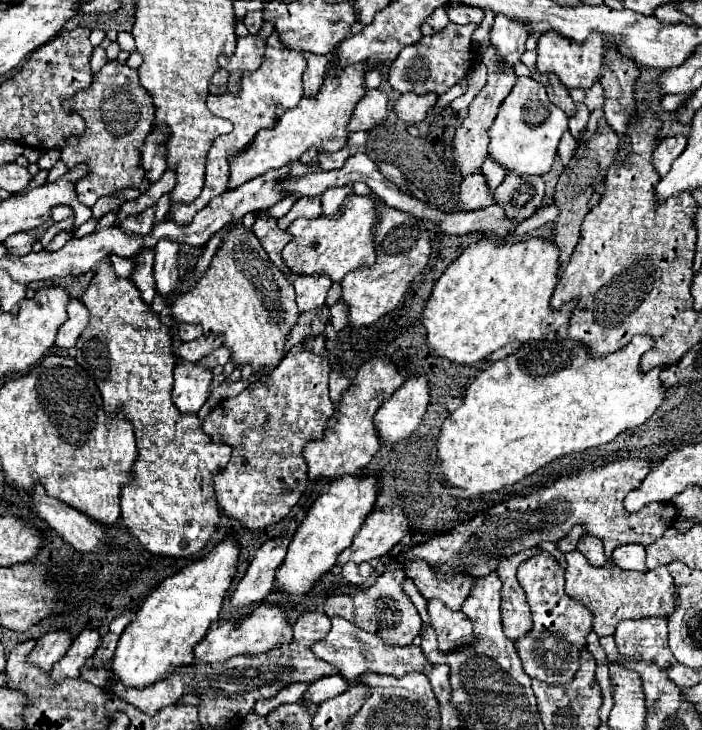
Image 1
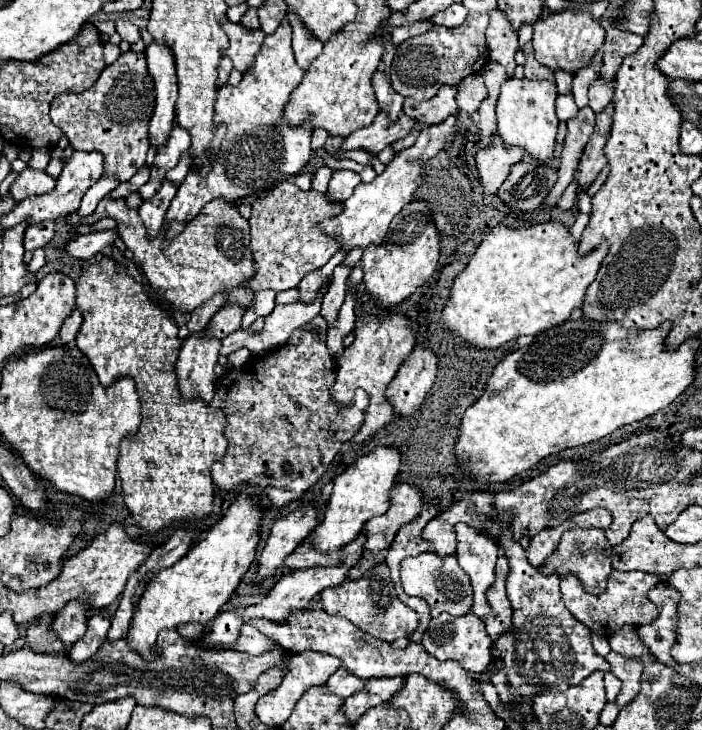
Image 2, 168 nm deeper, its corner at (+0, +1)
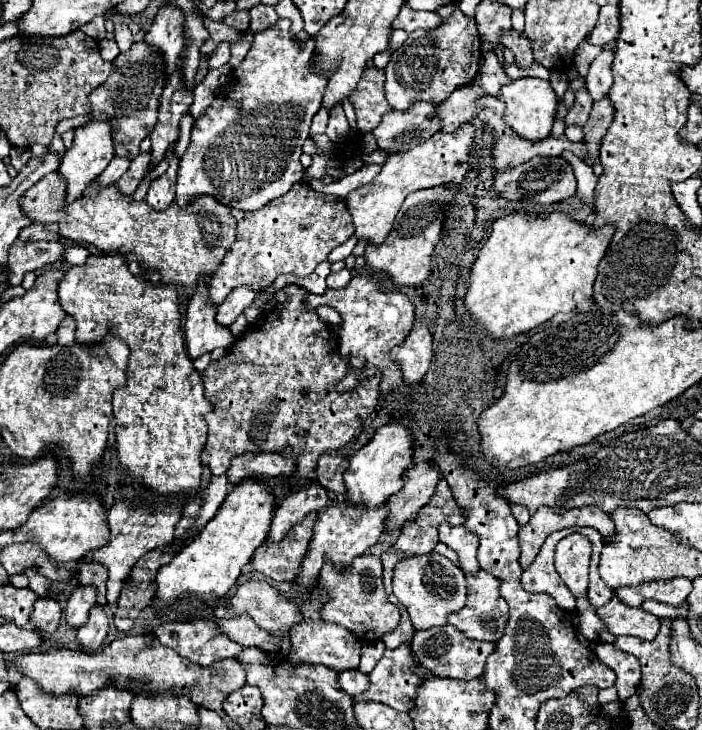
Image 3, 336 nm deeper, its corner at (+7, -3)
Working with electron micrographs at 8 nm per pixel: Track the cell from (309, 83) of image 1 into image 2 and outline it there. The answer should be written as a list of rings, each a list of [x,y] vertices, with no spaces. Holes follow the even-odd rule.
[[[293,14],[287,16],[287,20],[293,26],[293,50],[295,50],[295,60],[297,64],[305,70],[309,70],[311,62],[321,54],[323,44],[317,42],[317,38],[309,38],[309,34],[305,34],[305,28],[301,26],[301,22],[297,22],[297,18],[293,18]]]

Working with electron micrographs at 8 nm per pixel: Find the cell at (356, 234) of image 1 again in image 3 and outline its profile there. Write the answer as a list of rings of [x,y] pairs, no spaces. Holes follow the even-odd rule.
[[[466,124],[456,132],[438,132],[424,144],[408,150],[408,152],[394,152],[382,166],[382,172],[364,188],[354,190],[346,198],[346,206],[352,214],[352,222],[356,226],[356,236],[366,238],[374,244],[380,244],[392,230],[392,222],[410,192],[422,188],[434,188],[438,184],[460,184],[468,172],[470,152],[474,148],[474,126]]]

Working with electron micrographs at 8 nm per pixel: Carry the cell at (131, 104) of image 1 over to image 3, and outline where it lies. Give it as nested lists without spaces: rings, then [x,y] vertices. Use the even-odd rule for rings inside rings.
[[[134,42],[128,52],[120,52],[118,58],[112,62],[114,70],[110,78],[90,94],[92,104],[92,120],[106,120],[112,122],[114,130],[114,146],[116,154],[136,158],[140,154],[140,142],[150,136],[158,116],[158,102],[162,90],[166,86],[166,60],[158,50],[150,44]]]

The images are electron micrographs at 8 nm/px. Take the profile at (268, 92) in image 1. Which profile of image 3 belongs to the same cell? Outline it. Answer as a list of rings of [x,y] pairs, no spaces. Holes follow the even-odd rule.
[[[280,18],[274,26],[256,32],[252,48],[236,70],[230,72],[230,86],[222,86],[216,100],[206,108],[206,112],[194,122],[190,146],[180,158],[178,184],[176,184],[176,204],[186,206],[198,194],[208,194],[218,198],[228,208],[238,210],[258,210],[266,202],[286,194],[304,176],[304,166],[300,164],[302,144],[310,134],[312,116],[322,106],[322,96],[328,84],[328,72],[310,70],[316,52],[316,40],[308,38],[300,42],[290,32],[290,20]]]

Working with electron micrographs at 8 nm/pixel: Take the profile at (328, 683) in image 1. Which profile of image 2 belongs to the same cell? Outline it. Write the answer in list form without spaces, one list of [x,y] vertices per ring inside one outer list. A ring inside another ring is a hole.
[[[339,668],[339,670],[327,680],[327,684],[325,684],[327,692],[337,694],[337,696],[341,696],[341,698],[347,698],[347,696],[355,694],[355,692],[361,690],[363,686],[365,686],[363,680],[359,680],[357,676],[349,674],[347,670],[341,670],[341,668]]]

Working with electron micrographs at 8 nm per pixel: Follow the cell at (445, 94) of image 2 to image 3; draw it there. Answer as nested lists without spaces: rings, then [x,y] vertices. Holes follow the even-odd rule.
[[[478,80],[454,90],[454,94],[446,102],[438,104],[442,130],[456,132],[462,124],[474,120],[474,116],[482,110],[482,106],[478,106],[478,98],[482,96],[486,96],[486,92],[480,88]]]

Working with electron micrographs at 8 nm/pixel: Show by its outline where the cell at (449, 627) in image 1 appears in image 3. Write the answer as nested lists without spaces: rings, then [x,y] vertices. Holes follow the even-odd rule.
[[[450,624],[440,626],[440,628],[430,628],[414,634],[412,640],[412,650],[416,654],[416,662],[424,666],[432,676],[438,678],[454,678],[454,680],[472,680],[480,678],[486,668],[486,658],[496,650],[496,644],[492,642],[478,642],[470,640],[464,634],[458,634]]]

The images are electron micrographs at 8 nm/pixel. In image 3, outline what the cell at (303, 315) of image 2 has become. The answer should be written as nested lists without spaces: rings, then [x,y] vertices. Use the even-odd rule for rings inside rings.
[[[360,274],[354,276],[342,290],[326,290],[324,296],[308,294],[306,306],[316,308],[316,304],[328,304],[336,308],[343,320],[338,351],[350,358],[350,372],[338,384],[338,390],[352,390],[362,378],[374,376],[378,370],[382,372],[380,392],[384,396],[402,384],[402,368],[390,358],[390,350],[404,342],[414,324],[414,306],[402,290],[384,288],[378,278]]]

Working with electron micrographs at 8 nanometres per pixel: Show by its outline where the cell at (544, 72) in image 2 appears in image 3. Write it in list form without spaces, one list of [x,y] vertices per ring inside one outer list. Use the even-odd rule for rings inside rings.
[[[510,30],[510,32],[502,34],[500,40],[506,48],[510,48],[514,52],[520,68],[528,68],[532,64],[532,46],[530,46],[530,42],[524,34],[518,34],[516,30]]]

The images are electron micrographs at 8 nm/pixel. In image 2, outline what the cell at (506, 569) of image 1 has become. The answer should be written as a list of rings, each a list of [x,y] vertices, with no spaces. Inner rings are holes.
[[[501,556],[497,560],[497,580],[489,588],[489,594],[487,594],[489,604],[491,604],[491,614],[489,614],[489,618],[485,618],[485,626],[487,626],[487,634],[491,636],[493,642],[495,642],[495,638],[513,630],[513,610],[511,610],[509,598],[505,594],[507,574],[509,574],[509,560],[507,560],[507,556]]]

